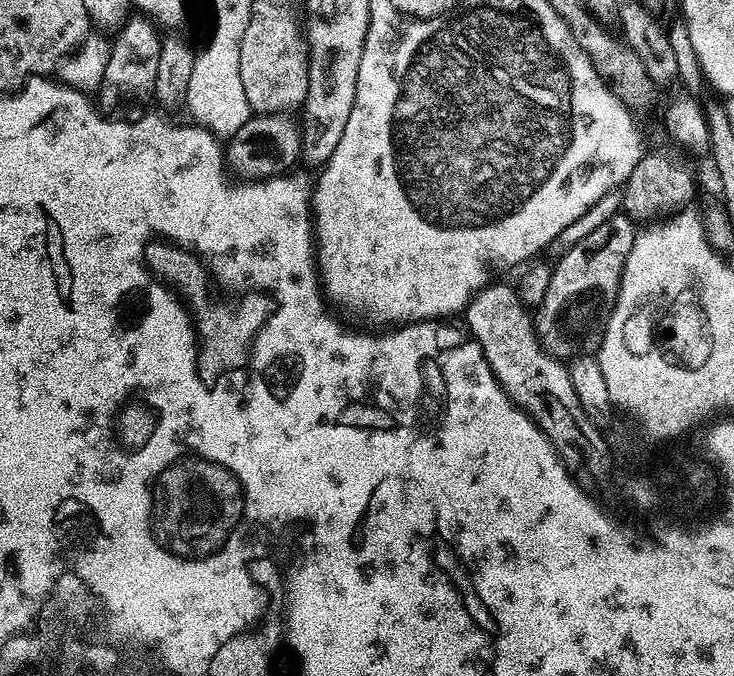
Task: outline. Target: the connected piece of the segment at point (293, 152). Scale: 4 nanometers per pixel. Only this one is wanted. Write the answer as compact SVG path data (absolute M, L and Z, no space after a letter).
M287 112L274 114L254 114L238 130L226 144L226 154L230 159L231 167L236 167L235 175L250 180L266 180L269 176L279 176L287 173L301 159L300 142L302 128L296 124L295 115Z

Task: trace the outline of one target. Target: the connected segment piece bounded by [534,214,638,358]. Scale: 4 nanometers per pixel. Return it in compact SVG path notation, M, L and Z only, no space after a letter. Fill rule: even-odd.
M615 216L610 218L610 222L598 226L598 230L586 234L582 242L575 244L559 257L560 261L555 262L546 296L534 312L536 332L547 352L561 358L571 357L577 351L576 340L583 336L595 337L601 331L616 302L622 270L634 246L637 231L631 216Z

